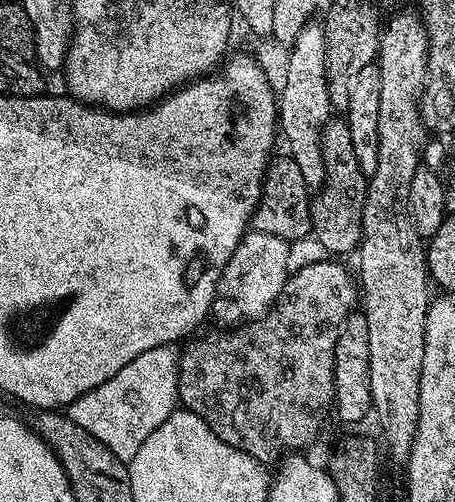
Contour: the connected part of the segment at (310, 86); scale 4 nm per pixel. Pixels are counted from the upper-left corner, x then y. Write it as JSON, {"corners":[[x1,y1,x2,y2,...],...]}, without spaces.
{"corners":[[308,23,289,46,287,74,283,90,277,93,277,129,287,140,286,152,297,163,308,190,318,191,325,183,325,161,321,159,321,131,326,121,332,120,329,87,325,79,325,35,322,24]]}

